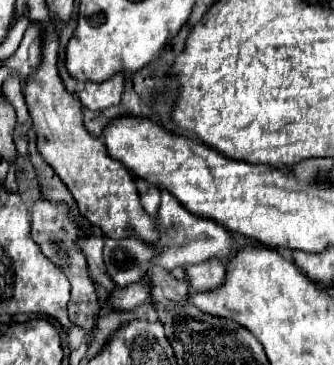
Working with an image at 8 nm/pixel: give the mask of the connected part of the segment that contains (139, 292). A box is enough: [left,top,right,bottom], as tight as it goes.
[108,281,150,311]

